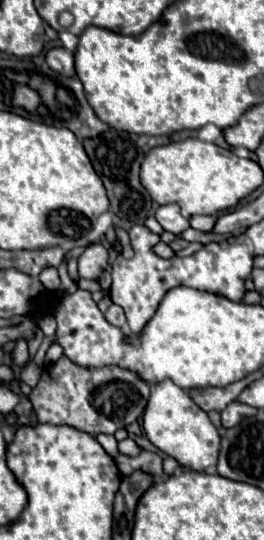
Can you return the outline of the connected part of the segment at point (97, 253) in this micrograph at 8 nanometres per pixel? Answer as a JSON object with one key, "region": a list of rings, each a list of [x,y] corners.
{"region":[[[94,243],[86,247],[86,251],[78,257],[78,271],[82,279],[98,279],[100,273],[106,269],[108,251],[102,243]]]}

